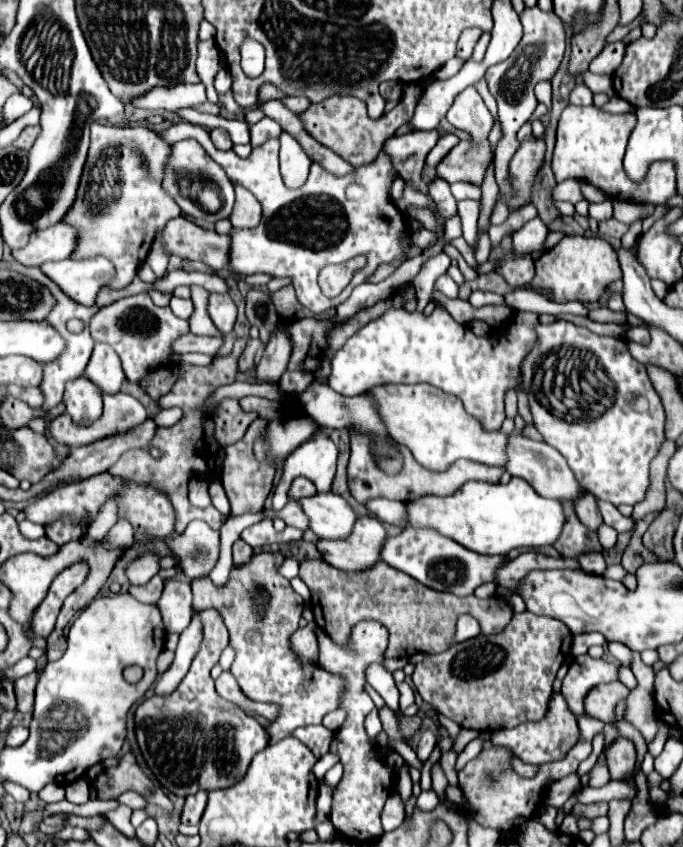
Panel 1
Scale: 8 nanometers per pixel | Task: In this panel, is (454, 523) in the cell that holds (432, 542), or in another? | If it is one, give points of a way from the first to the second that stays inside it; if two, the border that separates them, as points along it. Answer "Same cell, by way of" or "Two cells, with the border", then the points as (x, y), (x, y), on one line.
Two cells, with the border (409, 526), (413, 528), (435, 529), (441, 533), (441, 536), (449, 537), (466, 549), (475, 551), (480, 555), (507, 556)

